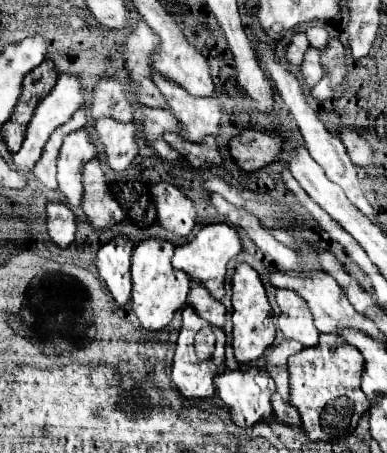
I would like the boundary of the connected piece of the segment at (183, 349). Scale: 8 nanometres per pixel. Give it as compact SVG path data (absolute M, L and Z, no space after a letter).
M191 306L183 310L183 326L177 340L175 362L173 362L173 382L183 398L187 400L205 400L215 394L213 378L221 374L225 368L219 364L219 358L209 362L199 362L195 356L193 338L199 330L207 328L209 324L199 318Z

